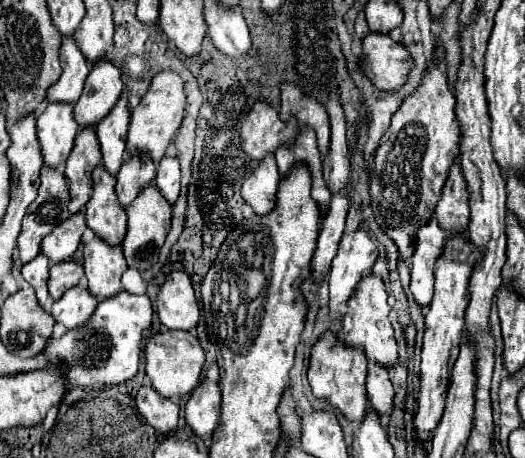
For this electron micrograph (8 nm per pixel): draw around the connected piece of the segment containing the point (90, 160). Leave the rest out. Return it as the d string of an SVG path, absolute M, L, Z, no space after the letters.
M87 126L77 134L75 146L67 158L67 168L65 168L69 194L71 194L69 200L71 214L79 212L83 204L87 204L91 196L91 172L99 162L101 162L101 150L95 128Z

